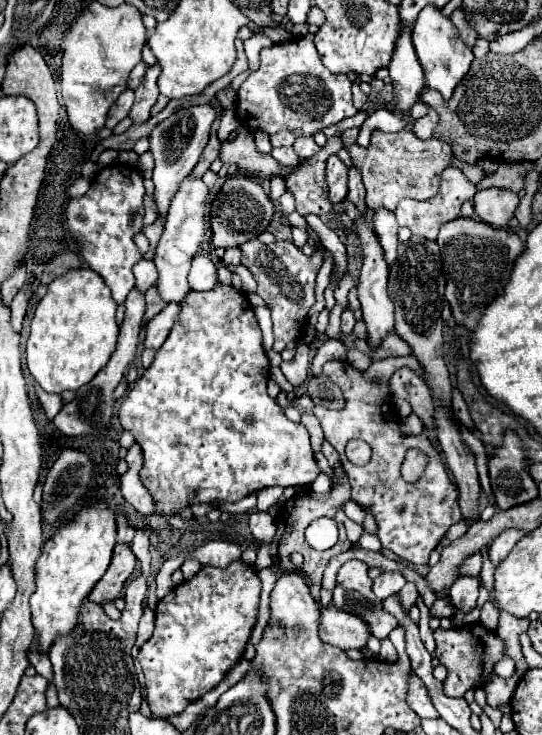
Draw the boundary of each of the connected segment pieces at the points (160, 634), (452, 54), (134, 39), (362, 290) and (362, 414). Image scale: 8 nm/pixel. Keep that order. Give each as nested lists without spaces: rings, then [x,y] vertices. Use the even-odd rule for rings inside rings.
[[[238,559],[224,569],[204,565],[192,579],[180,583],[158,601],[154,635],[140,647],[138,653],[138,661],[146,679],[148,705],[156,717],[170,719],[174,715],[180,715],[192,701],[212,691],[230,673],[230,669],[236,667],[236,663],[244,655],[246,643],[250,641],[252,629],[256,625],[260,591],[262,581],[256,569]]]
[[[426,7],[420,11],[414,29],[412,29],[412,43],[418,55],[418,61],[424,69],[424,77],[426,77],[426,85],[430,89],[436,89],[442,93],[444,99],[450,99],[450,95],[454,93],[456,85],[464,79],[464,75],[468,73],[474,55],[472,51],[458,39],[458,29],[454,27],[454,23],[444,17],[440,13],[440,9],[436,7]]]
[[[98,1],[80,15],[74,27],[66,33],[62,45],[60,91],[68,111],[68,121],[82,135],[96,135],[106,125],[106,115],[126,89],[130,71],[142,61],[140,53],[146,43],[142,13],[128,3],[106,7]]]
[[[366,219],[356,221],[356,233],[360,237],[362,249],[364,249],[364,259],[362,259],[362,269],[360,269],[360,279],[358,279],[358,301],[362,305],[364,313],[364,323],[368,327],[368,345],[372,351],[380,347],[380,343],[386,339],[386,335],[394,329],[394,303],[388,297],[388,267],[382,257],[382,249],[378,245],[378,237],[370,223],[364,223]]]
[[[328,361],[322,367],[322,371],[330,377],[332,383],[336,383],[340,387],[340,391],[346,399],[346,407],[342,411],[332,411],[332,409],[316,405],[314,415],[320,419],[320,425],[324,429],[324,439],[340,455],[340,461],[342,461],[342,465],[346,469],[346,475],[350,479],[350,485],[352,485],[352,501],[356,501],[358,505],[362,505],[364,509],[368,509],[374,515],[374,519],[378,523],[378,539],[382,541],[384,549],[390,549],[400,559],[406,559],[414,565],[428,565],[430,551],[440,543],[440,539],[444,537],[448,527],[462,519],[462,513],[460,513],[460,507],[458,507],[458,491],[456,491],[456,485],[450,483],[450,477],[448,477],[446,467],[442,463],[442,455],[434,449],[434,445],[426,439],[424,433],[422,435],[404,435],[400,431],[400,423],[398,423],[396,415],[390,409],[390,399],[392,397],[390,397],[390,383],[388,381],[374,381],[374,379],[368,377],[366,371],[358,371],[348,361]],[[350,439],[362,439],[372,447],[372,459],[370,459],[368,465],[356,467],[348,461],[348,457],[344,453],[344,447]],[[412,447],[424,451],[430,457],[430,461],[426,465],[426,471],[422,473],[422,477],[416,483],[406,483],[400,475],[400,465],[404,461],[406,451],[412,449]]]

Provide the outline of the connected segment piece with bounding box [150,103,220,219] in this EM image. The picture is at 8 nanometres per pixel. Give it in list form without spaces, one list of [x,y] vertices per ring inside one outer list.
[[[212,103],[180,109],[154,127],[154,131],[150,135],[150,151],[152,151],[154,161],[156,161],[152,181],[156,187],[154,201],[158,207],[158,219],[166,217],[166,211],[168,211],[180,183],[190,175],[190,171],[198,163],[198,159],[200,159],[200,155],[208,143],[210,127],[218,115],[218,109],[220,109],[220,105],[212,105]]]

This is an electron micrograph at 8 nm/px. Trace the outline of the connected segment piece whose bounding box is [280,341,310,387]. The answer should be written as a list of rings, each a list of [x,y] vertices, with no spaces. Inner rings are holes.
[[[300,341],[298,347],[296,347],[296,355],[292,361],[282,361],[280,369],[282,373],[286,375],[286,379],[294,385],[294,387],[300,387],[306,379],[308,379],[308,367],[310,367],[310,357],[308,357],[308,351],[310,351],[310,345]]]

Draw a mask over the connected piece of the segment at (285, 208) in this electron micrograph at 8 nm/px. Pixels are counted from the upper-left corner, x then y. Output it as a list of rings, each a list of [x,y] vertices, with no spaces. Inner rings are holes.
[[[286,191],[286,193],[280,197],[280,215],[282,215],[282,221],[288,221],[290,213],[294,213],[294,197]]]

